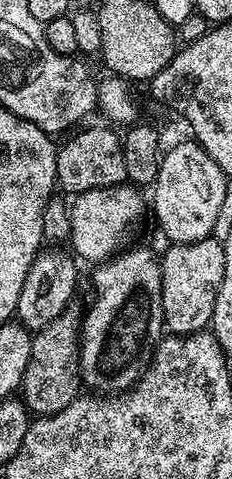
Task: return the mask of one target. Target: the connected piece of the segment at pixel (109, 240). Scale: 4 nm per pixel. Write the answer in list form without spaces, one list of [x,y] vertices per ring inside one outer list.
[[[123,184],[121,186],[109,186],[108,188],[92,188],[88,192],[77,195],[69,203],[70,211],[70,240],[69,245],[73,253],[77,255],[83,263],[101,264],[108,258],[114,257],[127,245],[126,237],[134,230],[134,225],[142,218],[142,213],[147,213],[148,202],[142,199],[143,191],[133,184]]]

